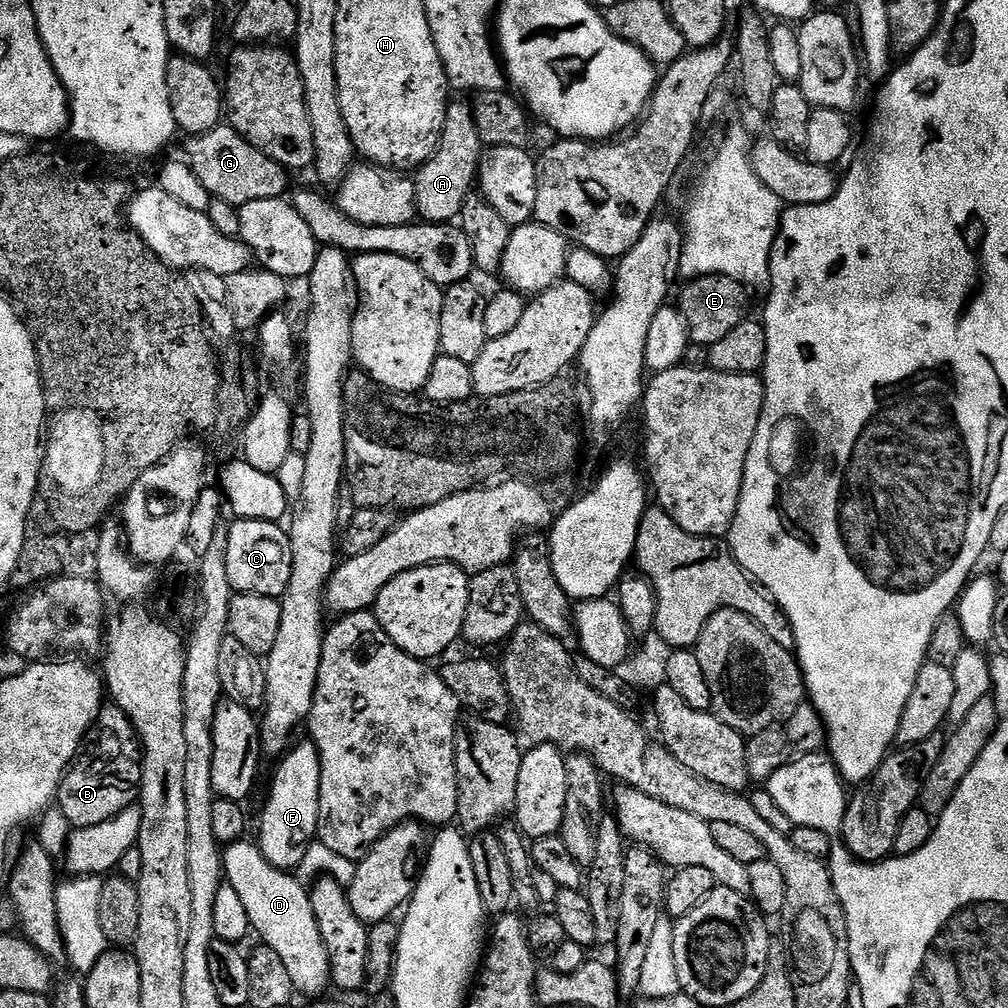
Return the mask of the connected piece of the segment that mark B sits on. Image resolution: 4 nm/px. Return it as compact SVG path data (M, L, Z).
M111 702L105 703L104 707L96 713L96 720L92 723L92 728L86 737L86 744L87 747L69 764L68 771L64 773L64 779L60 781L58 793L58 807L62 810L64 817L72 823L73 829L98 826L98 822L112 820L118 814L122 814L122 810L133 807L140 798L142 782L140 739L136 737L130 718L126 718L121 708Z

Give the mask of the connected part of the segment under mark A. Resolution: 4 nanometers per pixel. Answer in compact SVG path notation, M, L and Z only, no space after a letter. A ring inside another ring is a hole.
M449 103L444 119L444 129L432 157L415 169L416 214L429 224L446 224L455 221L468 196L473 195L478 180L482 145L478 128L474 126L474 114L467 103Z

